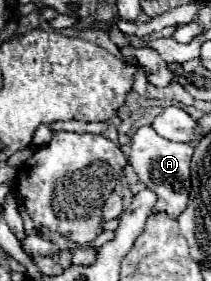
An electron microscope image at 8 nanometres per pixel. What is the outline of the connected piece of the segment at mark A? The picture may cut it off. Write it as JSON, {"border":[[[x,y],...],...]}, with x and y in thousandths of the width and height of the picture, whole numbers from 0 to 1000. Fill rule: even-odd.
{"border":[[[664,448],[616,520],[626,520],[616,527],[626,591],[645,619],[711,676],[749,690],[730,754],[787,747],[806,769],[844,776],[844,762],[863,762],[863,747],[882,740],[882,719],[900,712],[900,562],[919,527],[900,512],[844,512],[749,484],[720,448]]]}

